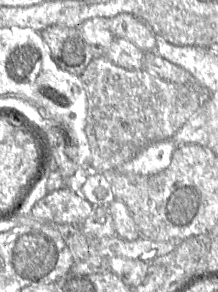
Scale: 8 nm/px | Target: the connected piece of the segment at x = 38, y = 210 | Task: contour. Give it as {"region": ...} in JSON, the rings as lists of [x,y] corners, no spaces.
{"region":[[[75,184],[48,192],[32,207],[30,215],[50,224],[81,225],[94,206],[78,191]]]}

